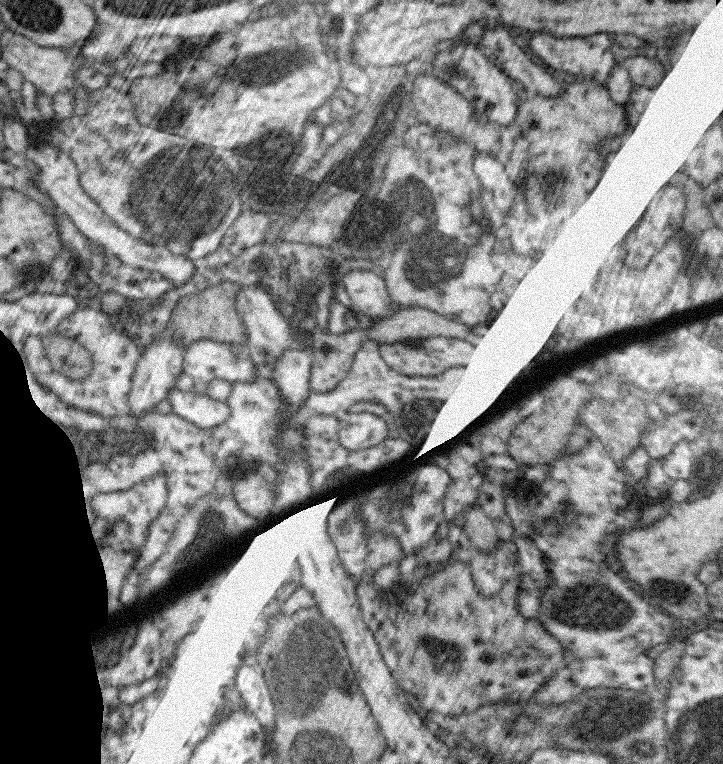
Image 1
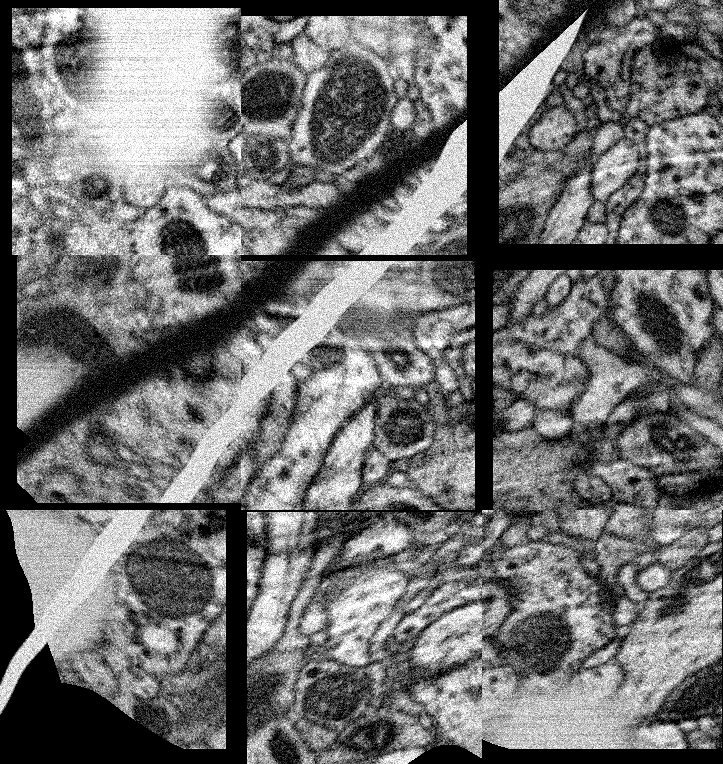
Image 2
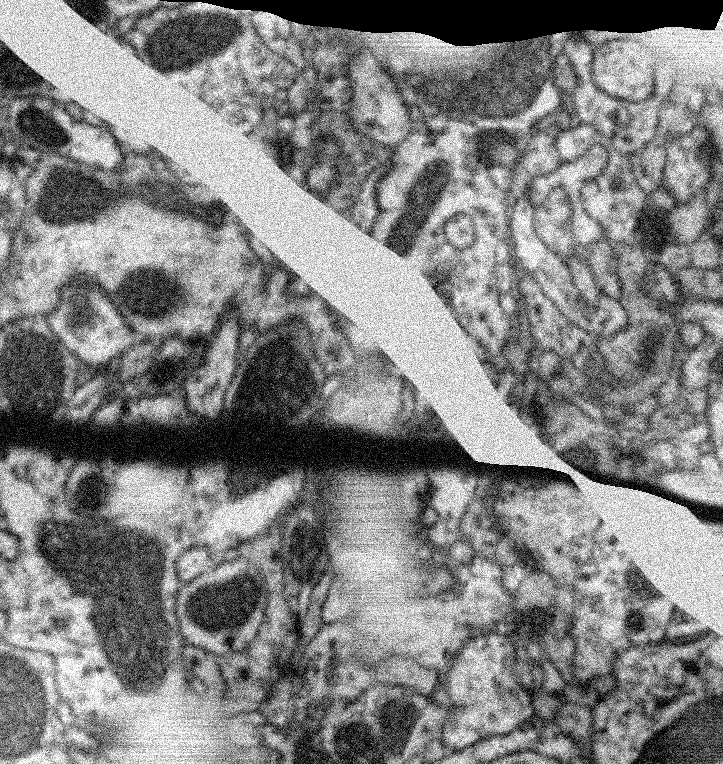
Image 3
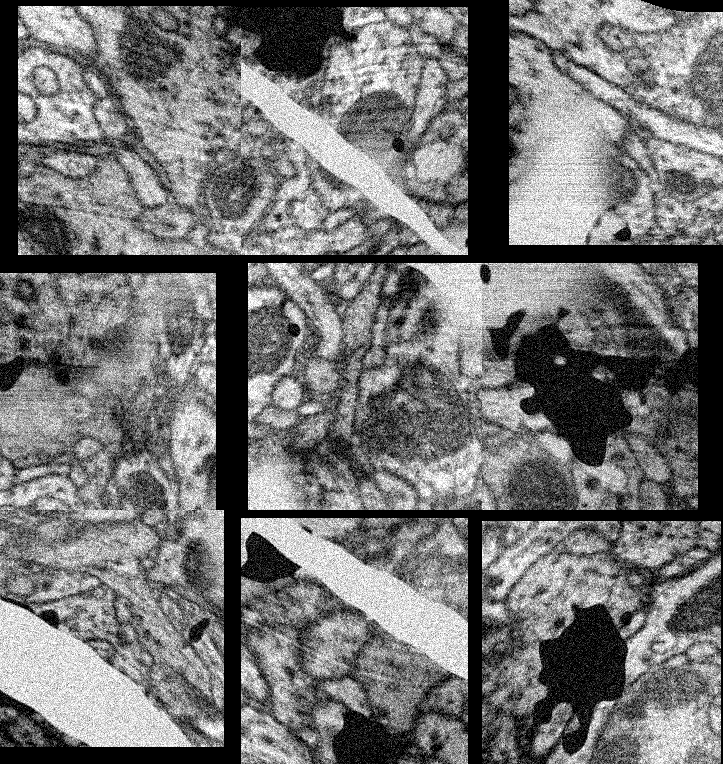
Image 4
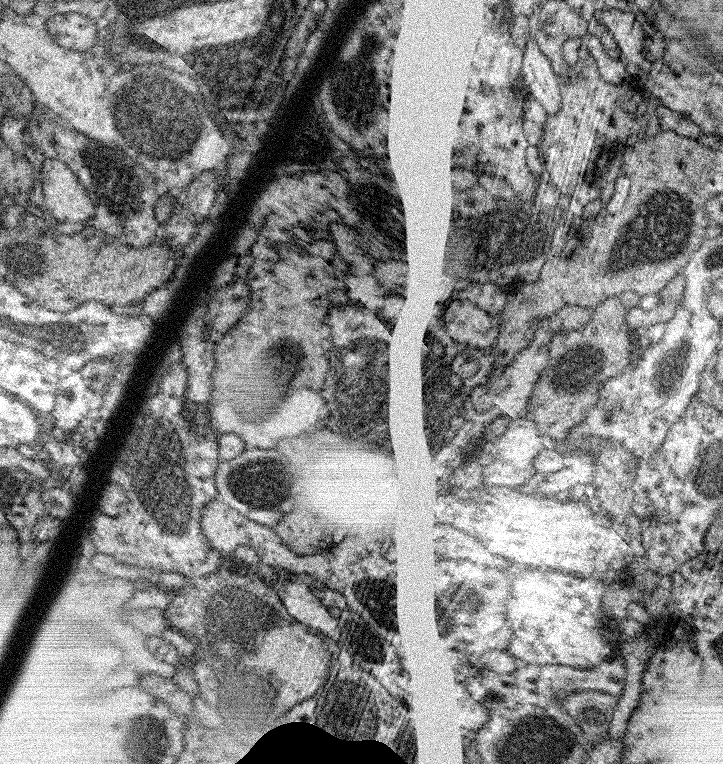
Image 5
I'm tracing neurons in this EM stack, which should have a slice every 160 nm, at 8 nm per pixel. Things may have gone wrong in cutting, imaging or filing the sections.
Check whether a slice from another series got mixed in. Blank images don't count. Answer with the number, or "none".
2

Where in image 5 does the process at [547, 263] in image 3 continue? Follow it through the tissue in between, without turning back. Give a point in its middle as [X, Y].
[539, 76]

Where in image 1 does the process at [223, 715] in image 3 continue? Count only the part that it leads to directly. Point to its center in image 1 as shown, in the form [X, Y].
[378, 551]

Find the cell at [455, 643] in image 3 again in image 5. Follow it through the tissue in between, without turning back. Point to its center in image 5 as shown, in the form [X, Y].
[451, 544]

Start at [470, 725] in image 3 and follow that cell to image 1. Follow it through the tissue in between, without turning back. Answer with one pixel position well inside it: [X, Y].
[608, 622]

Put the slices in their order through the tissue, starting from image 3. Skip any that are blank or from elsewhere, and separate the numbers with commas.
3, 5, 1, 4

